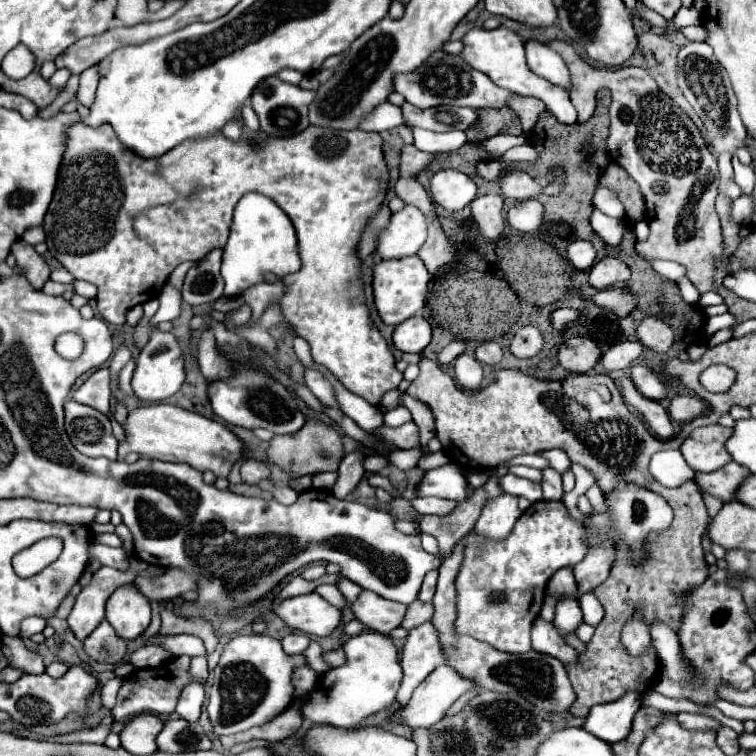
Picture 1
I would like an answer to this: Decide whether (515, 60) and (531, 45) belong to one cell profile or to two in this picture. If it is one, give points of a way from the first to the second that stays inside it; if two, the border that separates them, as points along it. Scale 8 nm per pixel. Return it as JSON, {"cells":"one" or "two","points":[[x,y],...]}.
{"cells":"two","points":[[524,39],[526,62],[529,69],[533,73],[544,77],[544,80],[560,85],[560,88],[571,93]]}

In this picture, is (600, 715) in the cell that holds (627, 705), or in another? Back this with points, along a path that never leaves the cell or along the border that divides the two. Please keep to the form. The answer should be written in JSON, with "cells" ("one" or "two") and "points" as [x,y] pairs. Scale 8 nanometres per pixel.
{"cells":"one","points":[[613,713]]}

